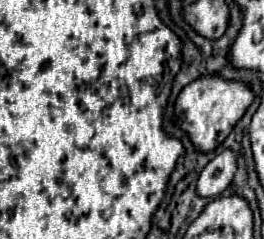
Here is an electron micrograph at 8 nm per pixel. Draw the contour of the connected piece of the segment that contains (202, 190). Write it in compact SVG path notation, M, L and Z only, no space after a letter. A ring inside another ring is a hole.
M224 150L214 160L208 162L208 166L200 172L196 194L202 198L214 198L220 192L228 188L236 172L236 154L230 150Z

